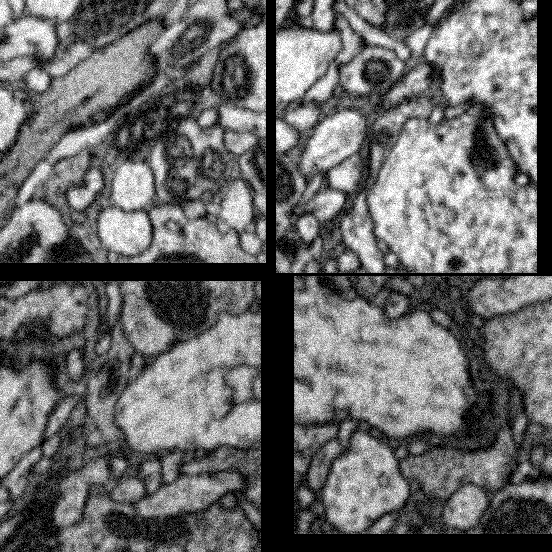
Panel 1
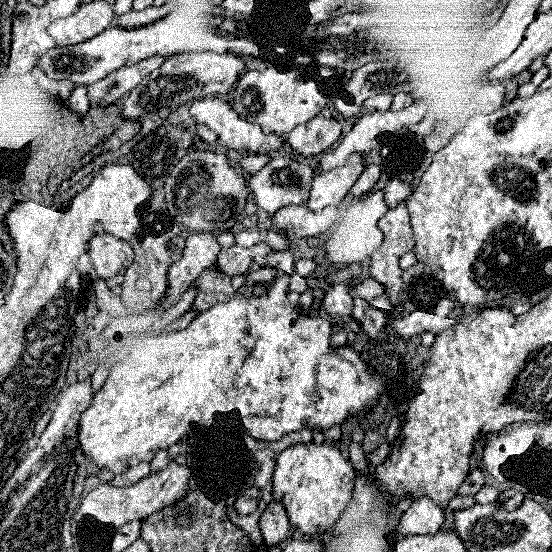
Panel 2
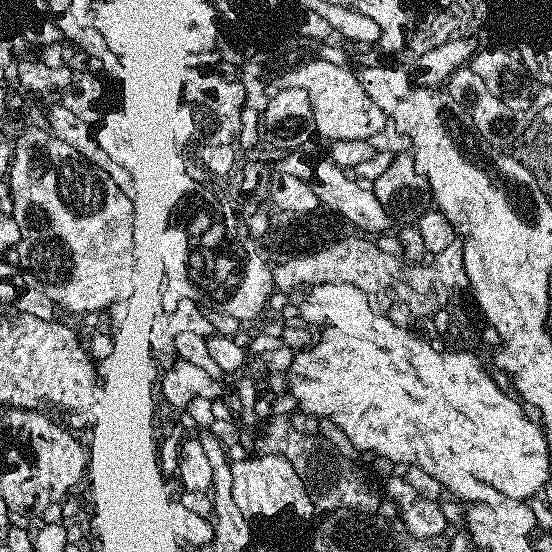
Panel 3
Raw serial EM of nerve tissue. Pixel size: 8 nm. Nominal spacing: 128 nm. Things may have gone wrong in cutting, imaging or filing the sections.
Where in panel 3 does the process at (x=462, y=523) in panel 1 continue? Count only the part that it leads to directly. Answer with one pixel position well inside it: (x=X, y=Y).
(x=179, y=523)

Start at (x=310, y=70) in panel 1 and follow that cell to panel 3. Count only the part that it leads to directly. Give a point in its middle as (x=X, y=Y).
(x=345, y=112)

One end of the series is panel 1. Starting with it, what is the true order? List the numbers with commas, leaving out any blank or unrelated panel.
1, 2, 3

